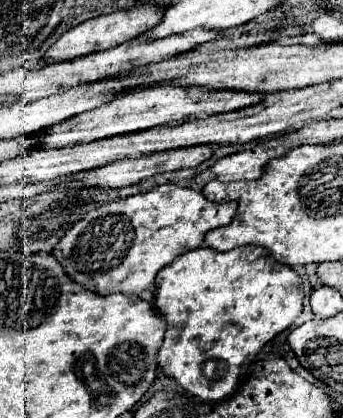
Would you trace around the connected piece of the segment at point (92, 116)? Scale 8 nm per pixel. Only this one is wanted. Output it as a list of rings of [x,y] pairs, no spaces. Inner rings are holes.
[[[147,87],[135,93],[123,93],[111,103],[103,103],[97,109],[85,111],[83,115],[75,115],[75,119],[67,119],[67,123],[57,123],[55,127],[47,127],[47,131],[35,135],[39,139],[39,149],[51,149],[51,147],[73,147],[79,143],[91,143],[95,139],[105,139],[113,135],[133,133],[133,131],[145,131],[163,123],[171,121],[187,121],[191,117],[209,117],[215,113],[235,111],[249,107],[253,103],[259,103],[261,95],[257,93],[243,93],[243,91],[199,91],[197,87],[183,89],[183,87]]]

